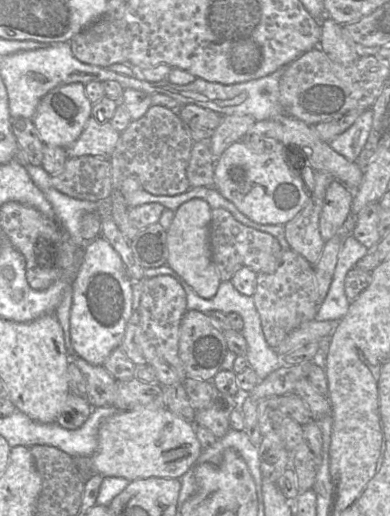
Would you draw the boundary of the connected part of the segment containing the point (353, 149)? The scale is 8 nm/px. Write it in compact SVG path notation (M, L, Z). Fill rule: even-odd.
M371 108L364 111L344 133L331 140L328 145L350 162L355 162L365 147L373 123Z

